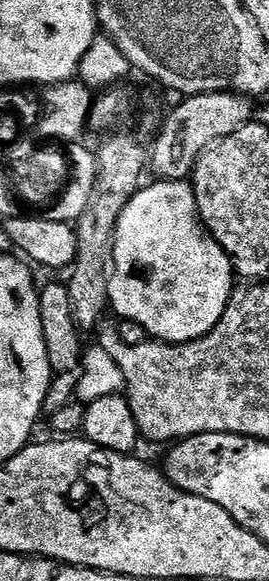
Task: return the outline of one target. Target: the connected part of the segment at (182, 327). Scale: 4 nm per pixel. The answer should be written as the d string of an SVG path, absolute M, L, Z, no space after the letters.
M155 179L153 183L139 187L118 219L112 267L108 272L109 307L115 317L140 322L147 337L163 344L187 344L208 335L220 322L230 295L236 290L236 273L226 251L204 230L193 187L186 180Z

